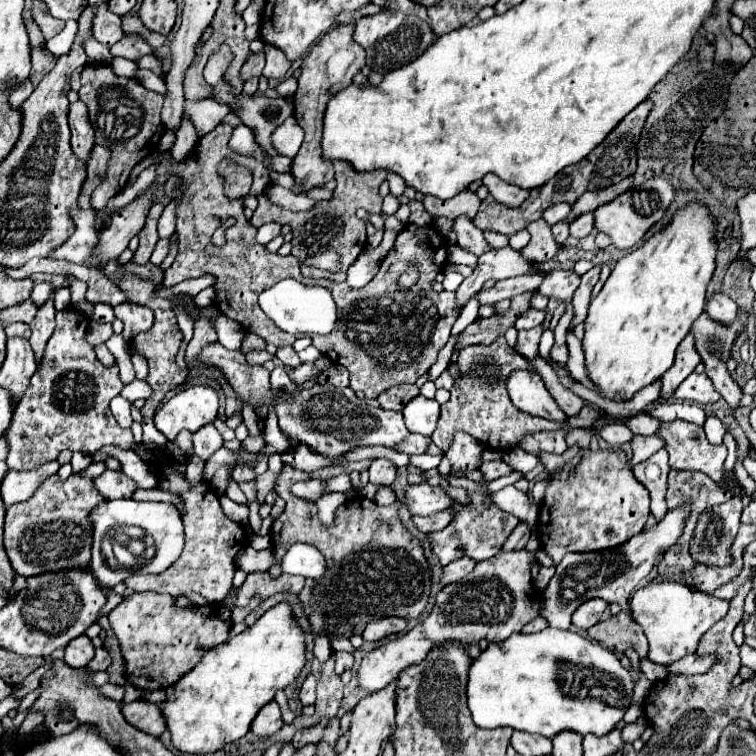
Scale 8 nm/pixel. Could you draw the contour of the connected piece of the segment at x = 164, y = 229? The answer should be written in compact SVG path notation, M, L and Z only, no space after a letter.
M173 200L164 208L157 226L160 238L169 238L175 232L176 206L177 202Z

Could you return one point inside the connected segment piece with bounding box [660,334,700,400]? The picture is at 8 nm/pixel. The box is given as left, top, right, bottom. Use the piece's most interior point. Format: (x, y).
(687, 358)

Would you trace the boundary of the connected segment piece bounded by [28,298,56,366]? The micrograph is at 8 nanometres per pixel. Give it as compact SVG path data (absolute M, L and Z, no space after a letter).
M50 298L44 306L38 308L38 314L34 316L34 320L30 322L30 328L32 328L32 336L30 336L30 346L34 350L34 356L36 356L36 362L40 366L40 360L44 356L44 346L48 342L48 338L52 336L52 330L54 330L54 300Z

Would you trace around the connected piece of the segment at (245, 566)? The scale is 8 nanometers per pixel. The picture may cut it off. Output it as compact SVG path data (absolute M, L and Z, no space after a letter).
M244 546L244 550L240 550L240 556L236 556L236 564L238 568L242 568L244 572L266 572L272 564L274 564L274 554L272 550L254 550L252 546Z

